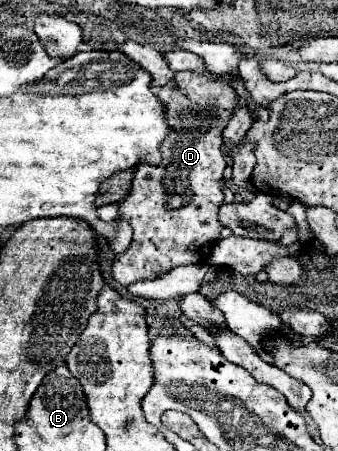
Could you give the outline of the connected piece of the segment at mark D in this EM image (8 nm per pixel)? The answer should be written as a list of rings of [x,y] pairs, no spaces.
[[[179,71],[169,85],[161,87],[159,99],[165,105],[165,119],[173,133],[169,133],[169,137],[165,137],[161,143],[161,161],[157,165],[149,165],[147,161],[141,161],[141,165],[137,165],[131,191],[119,205],[119,217],[123,217],[133,227],[131,247],[125,253],[117,255],[113,263],[113,279],[121,285],[131,285],[139,279],[155,279],[179,265],[207,261],[207,253],[211,253],[211,245],[221,233],[217,207],[223,203],[221,183],[223,171],[227,167],[225,155],[221,153],[221,133],[229,123],[235,107],[247,105],[247,99],[239,97],[229,83],[193,71]]]

